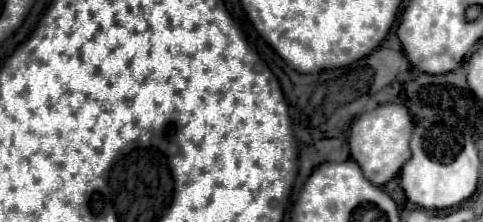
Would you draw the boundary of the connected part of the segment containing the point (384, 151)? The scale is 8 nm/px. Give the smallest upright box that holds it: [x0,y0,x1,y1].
[349,103,413,185]

